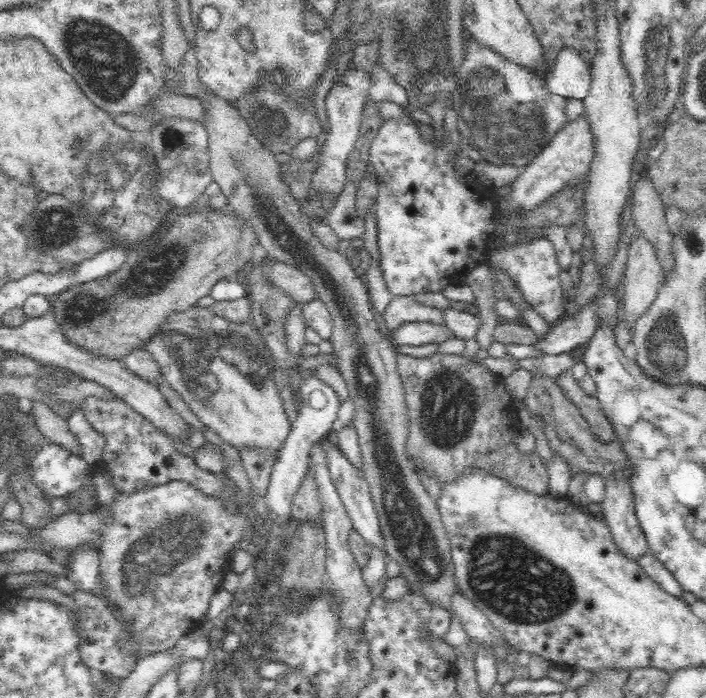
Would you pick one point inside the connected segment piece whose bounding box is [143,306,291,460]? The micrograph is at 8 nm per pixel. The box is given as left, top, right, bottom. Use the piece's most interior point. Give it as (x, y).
(221, 369)

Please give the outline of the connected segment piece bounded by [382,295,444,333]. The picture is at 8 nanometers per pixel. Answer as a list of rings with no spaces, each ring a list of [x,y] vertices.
[[[393,296],[383,312],[382,323],[389,333],[406,322],[426,322],[443,324],[443,310],[417,302],[412,296]]]

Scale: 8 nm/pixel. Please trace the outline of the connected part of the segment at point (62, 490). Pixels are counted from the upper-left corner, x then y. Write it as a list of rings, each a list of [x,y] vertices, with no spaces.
[[[46,442],[46,445],[28,463],[32,466],[31,476],[34,484],[40,487],[47,497],[68,499],[69,512],[84,513],[94,510],[93,498],[91,498],[94,485],[89,484],[89,476],[87,476],[93,470],[81,456],[77,456],[77,452],[72,453],[60,445]]]

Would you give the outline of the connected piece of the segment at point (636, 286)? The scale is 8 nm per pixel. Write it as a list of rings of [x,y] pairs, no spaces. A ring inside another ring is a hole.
[[[642,232],[634,235],[627,254],[628,260],[620,278],[624,285],[622,321],[634,324],[654,303],[659,292],[658,285],[664,280],[665,274],[654,247]]]

